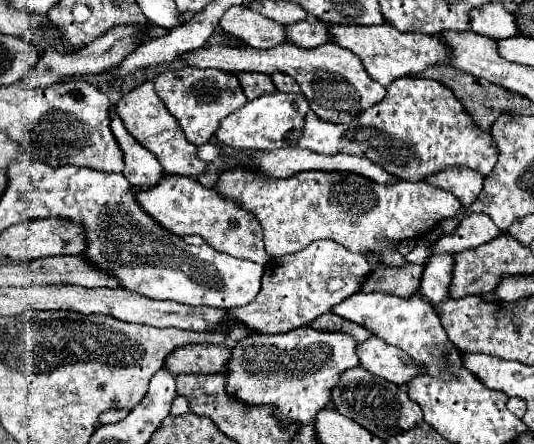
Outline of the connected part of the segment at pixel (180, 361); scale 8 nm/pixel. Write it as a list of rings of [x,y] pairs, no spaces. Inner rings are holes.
[[[186,345],[174,349],[166,361],[164,369],[170,371],[174,377],[192,373],[192,375],[206,375],[206,373],[220,373],[224,371],[230,359],[230,349],[224,345]]]

